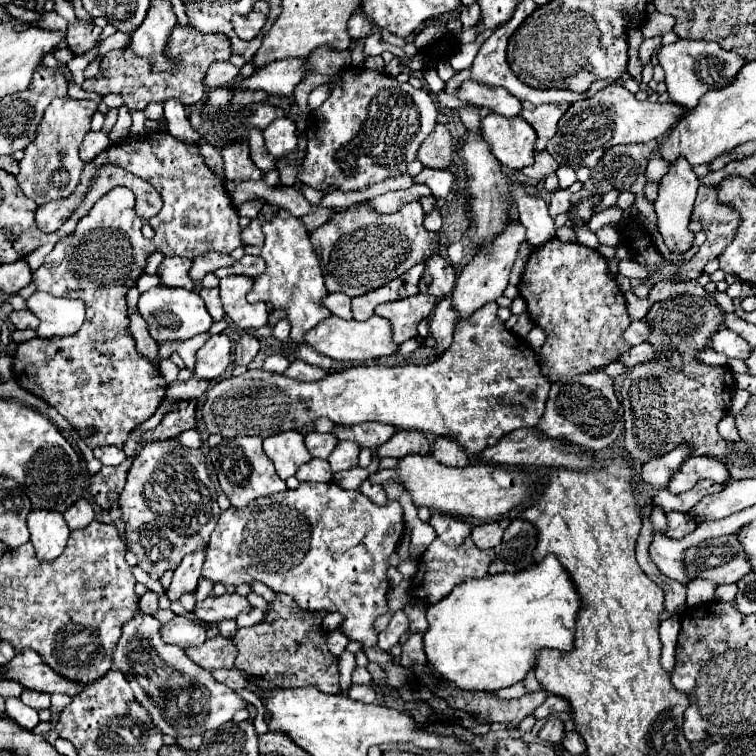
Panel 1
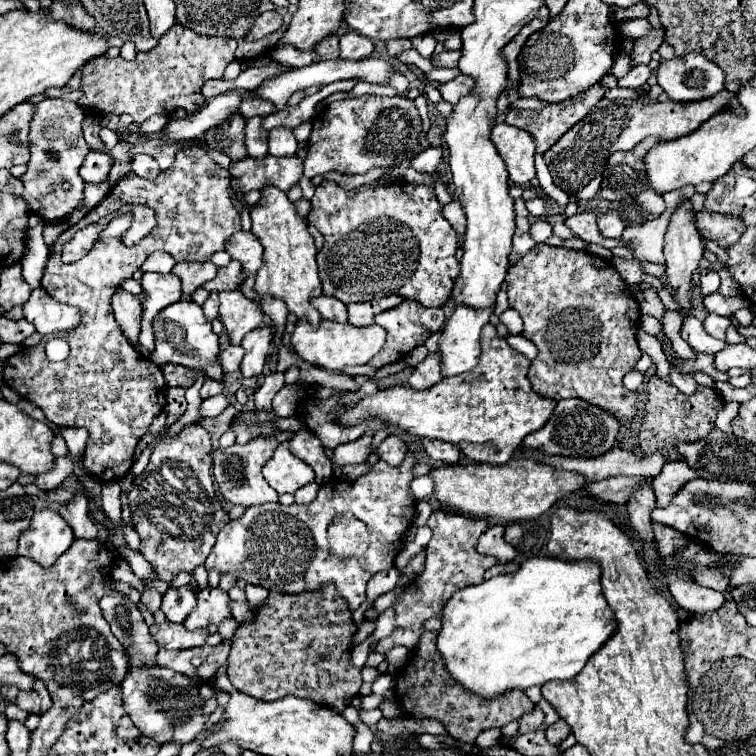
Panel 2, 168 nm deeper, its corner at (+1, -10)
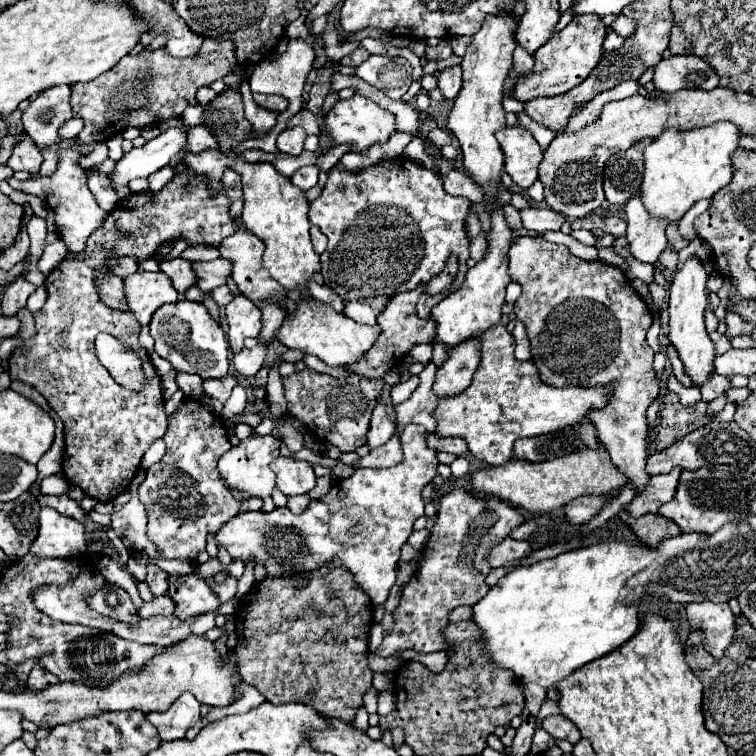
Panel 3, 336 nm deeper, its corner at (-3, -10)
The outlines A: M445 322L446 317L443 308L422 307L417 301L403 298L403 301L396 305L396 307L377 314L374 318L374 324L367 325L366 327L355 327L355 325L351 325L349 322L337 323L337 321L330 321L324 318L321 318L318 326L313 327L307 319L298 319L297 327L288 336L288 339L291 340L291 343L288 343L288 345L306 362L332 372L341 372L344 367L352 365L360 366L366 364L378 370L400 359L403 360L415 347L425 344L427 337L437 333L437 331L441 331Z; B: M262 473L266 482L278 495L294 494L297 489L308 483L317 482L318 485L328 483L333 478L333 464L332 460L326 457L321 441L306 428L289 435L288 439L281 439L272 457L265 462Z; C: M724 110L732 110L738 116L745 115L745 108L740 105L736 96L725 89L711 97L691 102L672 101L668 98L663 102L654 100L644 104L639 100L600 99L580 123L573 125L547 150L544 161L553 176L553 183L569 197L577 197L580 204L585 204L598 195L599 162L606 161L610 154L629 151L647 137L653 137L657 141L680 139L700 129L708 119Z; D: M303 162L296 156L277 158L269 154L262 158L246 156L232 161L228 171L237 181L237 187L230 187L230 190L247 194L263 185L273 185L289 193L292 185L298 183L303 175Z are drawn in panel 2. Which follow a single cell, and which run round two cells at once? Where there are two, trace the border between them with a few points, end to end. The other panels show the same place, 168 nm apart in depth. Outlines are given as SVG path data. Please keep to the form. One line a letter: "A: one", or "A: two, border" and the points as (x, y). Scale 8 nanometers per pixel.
A: two, border (374, 324), (378, 324), (385, 331), (385, 339), (381, 348), (368, 363)
B: two, border (288, 439), (288, 448), (296, 456), (304, 460), (312, 469), (314, 481)
C: one
D: one

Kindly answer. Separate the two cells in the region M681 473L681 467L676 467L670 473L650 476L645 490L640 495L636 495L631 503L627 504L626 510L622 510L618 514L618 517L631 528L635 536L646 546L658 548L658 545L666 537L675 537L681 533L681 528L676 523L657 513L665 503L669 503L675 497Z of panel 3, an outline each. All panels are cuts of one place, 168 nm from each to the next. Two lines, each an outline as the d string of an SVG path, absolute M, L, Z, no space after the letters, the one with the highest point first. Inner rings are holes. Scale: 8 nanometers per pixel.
M676 467L670 473L650 476L645 490L627 504L626 511L632 517L657 513L665 503L675 497L681 473L681 467Z
M622 510L618 517L631 528L641 542L652 548L658 548L658 545L666 537L675 537L681 533L681 528L676 523L658 515L658 513L647 513L640 515L640 517L632 517L629 512Z

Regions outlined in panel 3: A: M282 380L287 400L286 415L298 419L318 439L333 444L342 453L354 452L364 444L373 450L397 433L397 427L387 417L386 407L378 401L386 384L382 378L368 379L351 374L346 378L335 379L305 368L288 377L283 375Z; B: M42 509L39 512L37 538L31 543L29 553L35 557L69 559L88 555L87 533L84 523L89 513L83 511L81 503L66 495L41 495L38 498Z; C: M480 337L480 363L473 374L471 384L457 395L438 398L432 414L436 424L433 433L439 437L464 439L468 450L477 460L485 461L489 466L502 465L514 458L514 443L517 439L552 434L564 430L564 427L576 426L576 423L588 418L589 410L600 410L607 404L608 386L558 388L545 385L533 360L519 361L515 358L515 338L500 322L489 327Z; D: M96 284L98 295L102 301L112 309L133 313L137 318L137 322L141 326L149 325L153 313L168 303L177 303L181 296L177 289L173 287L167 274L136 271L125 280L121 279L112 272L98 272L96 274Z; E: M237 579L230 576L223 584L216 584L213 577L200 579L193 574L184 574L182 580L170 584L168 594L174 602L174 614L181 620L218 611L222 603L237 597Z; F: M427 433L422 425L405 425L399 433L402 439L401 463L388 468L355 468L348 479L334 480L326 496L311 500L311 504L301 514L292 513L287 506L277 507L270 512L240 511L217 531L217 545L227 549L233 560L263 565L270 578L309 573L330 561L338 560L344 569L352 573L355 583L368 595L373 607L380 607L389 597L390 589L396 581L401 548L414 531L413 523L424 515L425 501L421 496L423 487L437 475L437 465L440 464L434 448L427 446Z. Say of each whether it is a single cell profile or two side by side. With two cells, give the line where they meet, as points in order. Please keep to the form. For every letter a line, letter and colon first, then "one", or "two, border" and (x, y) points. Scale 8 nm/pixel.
A: two, border (378, 401), (372, 408), (364, 443)
B: two, border (42, 506), (50, 506), (83, 524)
C: one
D: two, border (124, 280), (125, 301), (130, 311)
E: two, border (205, 580), (214, 592), (221, 603)
F: one

